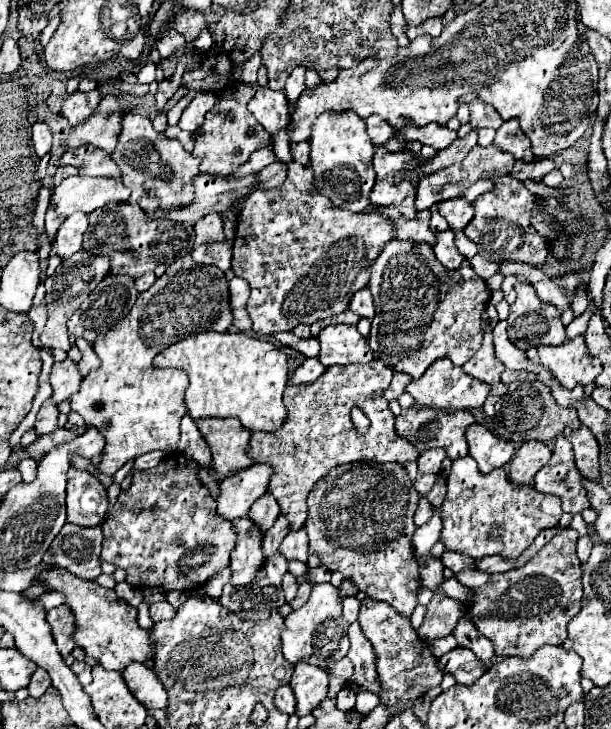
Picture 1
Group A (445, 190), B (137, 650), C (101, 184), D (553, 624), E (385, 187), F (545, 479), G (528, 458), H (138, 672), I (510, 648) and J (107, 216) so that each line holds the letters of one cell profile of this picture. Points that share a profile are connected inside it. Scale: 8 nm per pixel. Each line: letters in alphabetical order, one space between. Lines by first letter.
A
B
C
D I
E
F
G
H
J

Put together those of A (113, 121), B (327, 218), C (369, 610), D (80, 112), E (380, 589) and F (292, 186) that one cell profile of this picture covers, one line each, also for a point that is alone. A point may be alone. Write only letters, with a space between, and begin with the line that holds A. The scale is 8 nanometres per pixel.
A
B F
C
D
E

